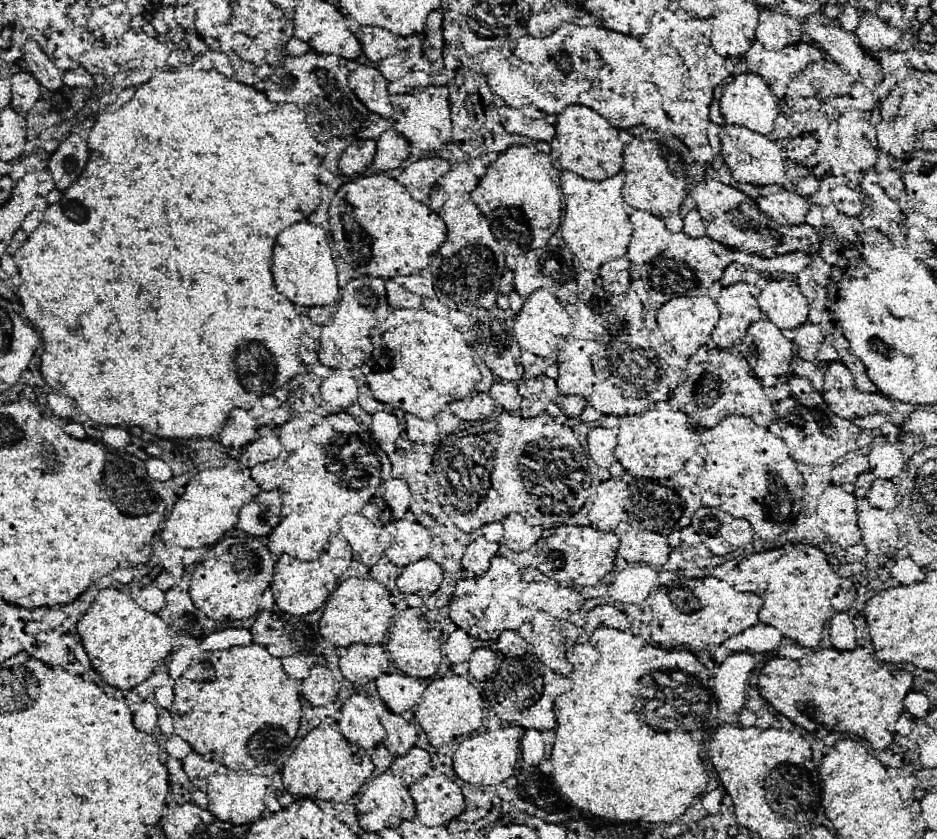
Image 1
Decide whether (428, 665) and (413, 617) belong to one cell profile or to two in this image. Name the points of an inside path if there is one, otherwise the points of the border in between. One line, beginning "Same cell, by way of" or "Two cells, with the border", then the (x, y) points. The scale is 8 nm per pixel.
Same cell, by way of (419, 641)

